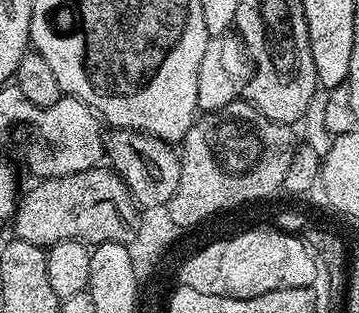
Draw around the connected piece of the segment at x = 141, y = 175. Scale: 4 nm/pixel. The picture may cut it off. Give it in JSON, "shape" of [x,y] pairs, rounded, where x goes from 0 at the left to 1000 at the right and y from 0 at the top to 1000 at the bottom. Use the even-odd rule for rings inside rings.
{"shape":[[[329,406],[292,428],[290,489],[309,543],[331,559],[393,665],[451,665],[485,629],[501,562],[501,498],[482,460],[426,431],[412,431],[404,419]]]}

